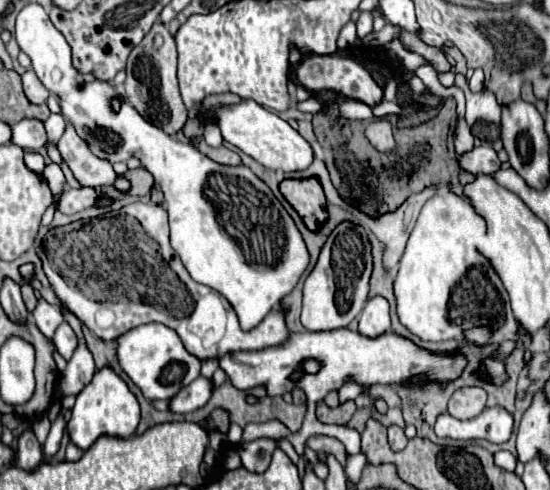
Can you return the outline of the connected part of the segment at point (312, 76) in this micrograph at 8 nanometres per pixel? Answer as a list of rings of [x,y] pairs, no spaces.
[[[314,53],[302,55],[302,61],[296,67],[292,67],[292,73],[300,81],[300,85],[304,85],[308,91],[332,90],[348,99],[364,101],[370,107],[378,105],[383,99],[383,89],[373,80],[372,75],[354,59],[350,59],[350,57],[340,59],[340,57],[342,55],[338,55],[338,53],[334,53],[334,55],[314,55]]]

